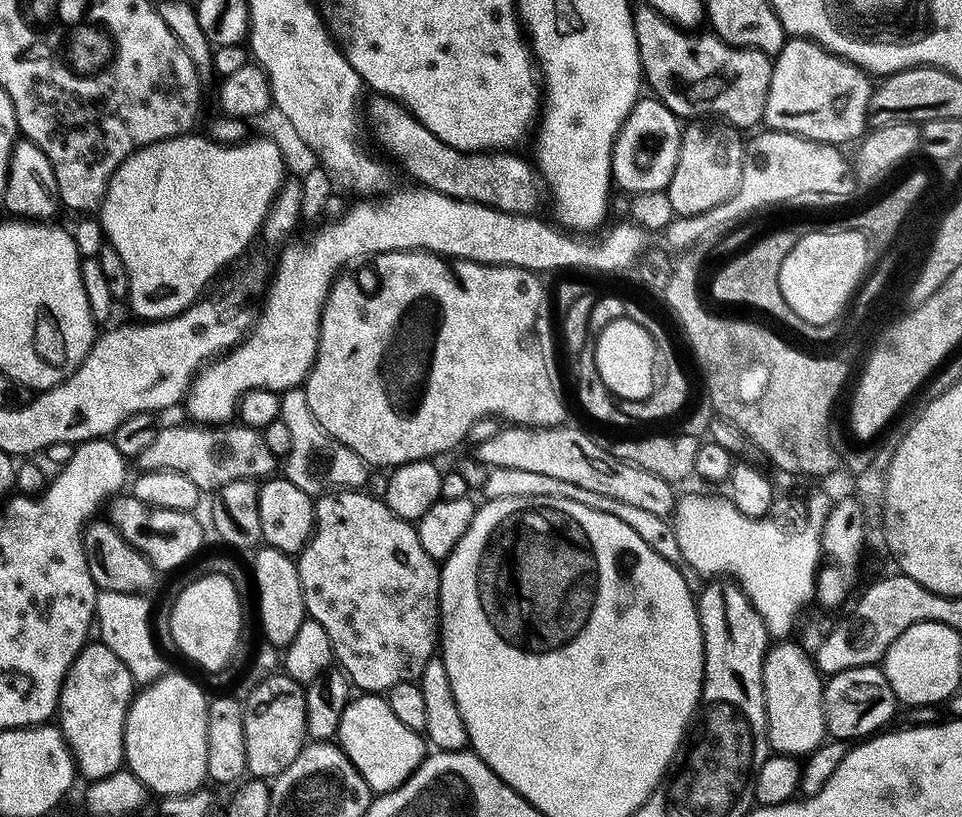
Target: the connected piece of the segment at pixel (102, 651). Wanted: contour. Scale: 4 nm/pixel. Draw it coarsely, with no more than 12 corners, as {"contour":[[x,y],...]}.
{"contour":[[107,643],[80,651],[58,727],[79,775],[125,767],[133,669]]}

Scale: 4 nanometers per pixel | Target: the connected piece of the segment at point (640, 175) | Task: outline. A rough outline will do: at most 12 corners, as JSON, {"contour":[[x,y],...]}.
{"contour":[[641,99],[616,139],[612,174],[632,196],[667,192],[680,117]]}

